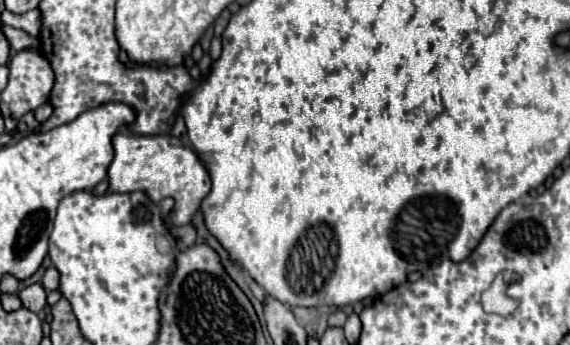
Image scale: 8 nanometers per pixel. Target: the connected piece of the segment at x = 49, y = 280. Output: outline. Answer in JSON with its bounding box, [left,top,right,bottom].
[42,266,60,292]

